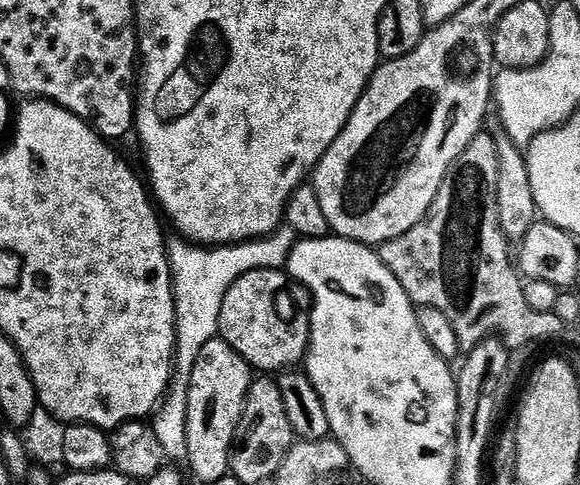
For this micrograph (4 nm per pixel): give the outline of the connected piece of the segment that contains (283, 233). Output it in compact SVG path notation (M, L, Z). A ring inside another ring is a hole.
M283 225L262 239L231 243L227 247L205 247L189 243L182 237L174 238L167 239L167 258L171 261L171 285L175 288L175 373L163 402L153 416L153 426L166 458L183 465L187 462L186 419L190 379L201 349L219 335L225 293L229 293L229 289L245 273L257 269L277 271L286 268L297 236L293 228Z

